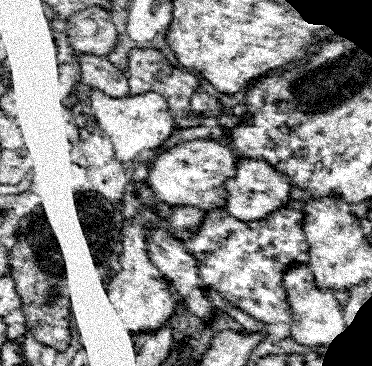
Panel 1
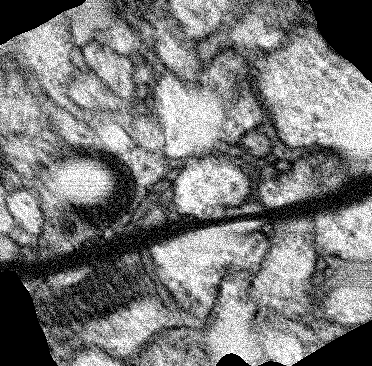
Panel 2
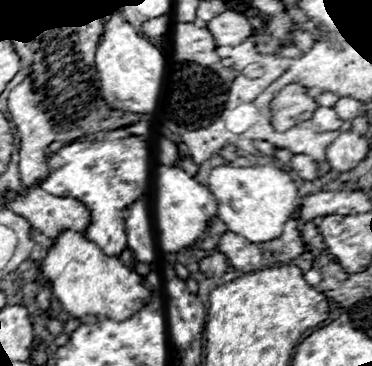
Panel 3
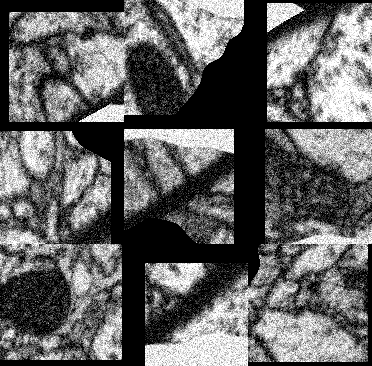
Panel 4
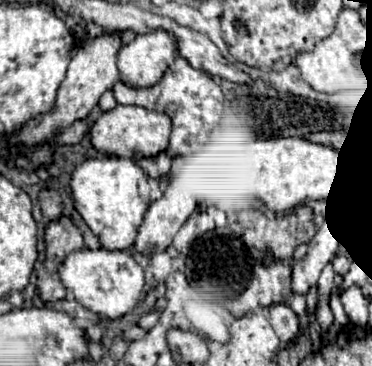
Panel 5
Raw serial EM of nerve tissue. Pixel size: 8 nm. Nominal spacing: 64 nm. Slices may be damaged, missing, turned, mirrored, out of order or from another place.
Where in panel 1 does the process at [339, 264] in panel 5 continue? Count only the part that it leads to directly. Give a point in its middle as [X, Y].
[11, 352]

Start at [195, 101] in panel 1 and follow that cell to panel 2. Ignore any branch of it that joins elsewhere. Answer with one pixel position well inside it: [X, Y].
[255, 145]

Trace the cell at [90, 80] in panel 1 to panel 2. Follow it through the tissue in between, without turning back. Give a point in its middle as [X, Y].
[175, 54]

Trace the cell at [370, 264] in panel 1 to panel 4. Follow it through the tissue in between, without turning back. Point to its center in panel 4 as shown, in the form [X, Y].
[281, 58]

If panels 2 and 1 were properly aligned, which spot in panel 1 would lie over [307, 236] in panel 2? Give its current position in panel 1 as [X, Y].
[332, 192]

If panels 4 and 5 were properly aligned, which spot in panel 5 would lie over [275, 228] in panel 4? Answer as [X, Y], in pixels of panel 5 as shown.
[288, 73]

